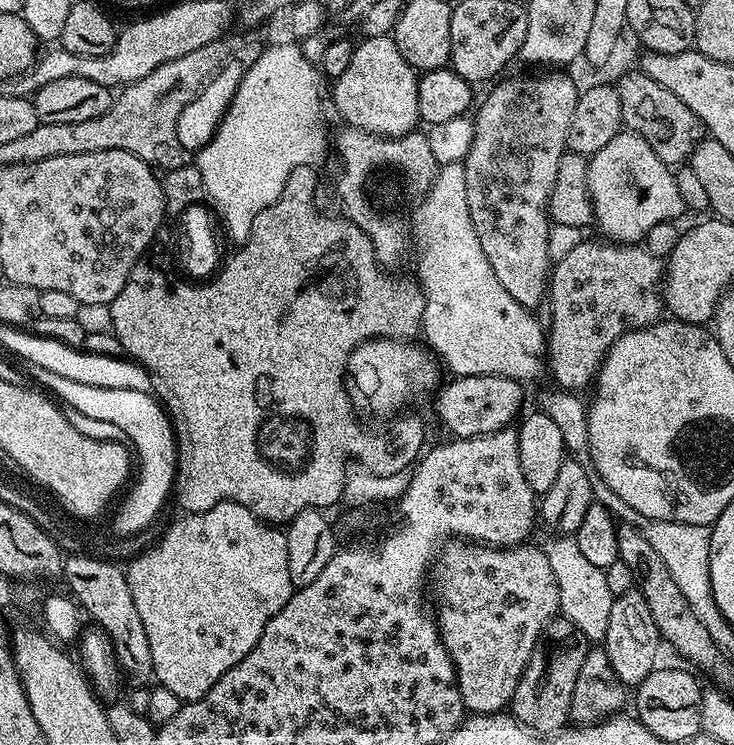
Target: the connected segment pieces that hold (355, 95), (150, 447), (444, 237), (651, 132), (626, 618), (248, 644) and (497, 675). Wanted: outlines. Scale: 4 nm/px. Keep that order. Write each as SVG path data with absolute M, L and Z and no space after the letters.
M365 36L356 44L350 66L335 77L332 100L345 125L379 136L405 136L421 123L418 114L419 81L417 69L402 58L402 50L398 50L391 36Z
M32 366L30 372L42 384L40 386L47 391L52 390L65 407L76 409L93 419L113 422L128 436L135 457L137 454L139 458L138 480L131 483L126 498L117 509L115 507L111 516L116 519L118 532L132 532L155 523L167 498L171 497L176 476L175 428L163 405L151 393L88 386L38 366Z
M463 163L445 164L437 171L436 181L432 184L427 194L415 205L414 211L410 216L410 232L414 237L414 248L420 251L420 261L416 264L415 275L418 277L420 290L424 294L424 326L422 329L423 339L427 347L438 357L439 363L452 371L453 377L458 376L505 376L511 380L527 382L535 376L545 375L546 372L546 332L535 320L533 313L529 309L523 308L510 294L506 294L506 289L502 287L502 282L498 282L494 270L490 267L490 261L486 259L486 253L482 251L482 245L478 243L478 233L474 230L474 222L470 222L470 206L466 206L466 174L464 173Z
M643 70L628 72L615 85L618 98L622 102L623 127L630 132L637 132L669 166L680 166L691 161L692 151L705 139L706 129L700 119L678 98L678 94L670 94L666 86L658 86L654 78L650 78Z
M633 588L626 594L613 597L602 647L610 659L610 666L614 667L616 676L625 686L635 687L649 676L657 665L659 646L662 646L660 631L640 590Z
M232 500L222 502L205 512L184 514L181 517L181 520L174 521L165 532L163 529L162 535L151 547L127 561L126 575L130 594L134 598L134 606L138 610L138 618L142 618L142 626L146 626L146 642L150 642L150 658L155 683L159 687L178 694L180 701L187 702L205 696L210 686L214 686L214 682L218 682L218 678L222 678L222 674L226 674L230 666L238 666L238 662L242 662L242 658L246 658L246 654L254 650L258 638L262 638L262 630L266 630L266 622L270 622L270 618L274 618L274 614L278 614L278 610L286 606L294 589L290 582L290 562L286 554L286 538L279 527L258 519L254 513L246 510L246 506L236 504Z
M452 538L440 549L430 569L430 584L436 587L434 619L456 668L456 685L469 713L490 716L494 712L504 712L511 705L514 690L544 635L544 629L560 612L558 582L554 570L550 570L550 558L546 558L543 547L531 548L530 545L525 542L514 548L493 548Z

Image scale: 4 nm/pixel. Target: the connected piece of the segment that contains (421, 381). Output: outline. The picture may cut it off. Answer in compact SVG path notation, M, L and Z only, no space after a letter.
M383 338L367 340L365 344L358 345L348 359L348 397L357 409L365 408L376 416L388 416L391 412L400 414L407 409L404 408L407 404L412 404L423 396L431 397L437 391L441 383L439 371L441 369L433 353L427 347L419 348L416 342Z

